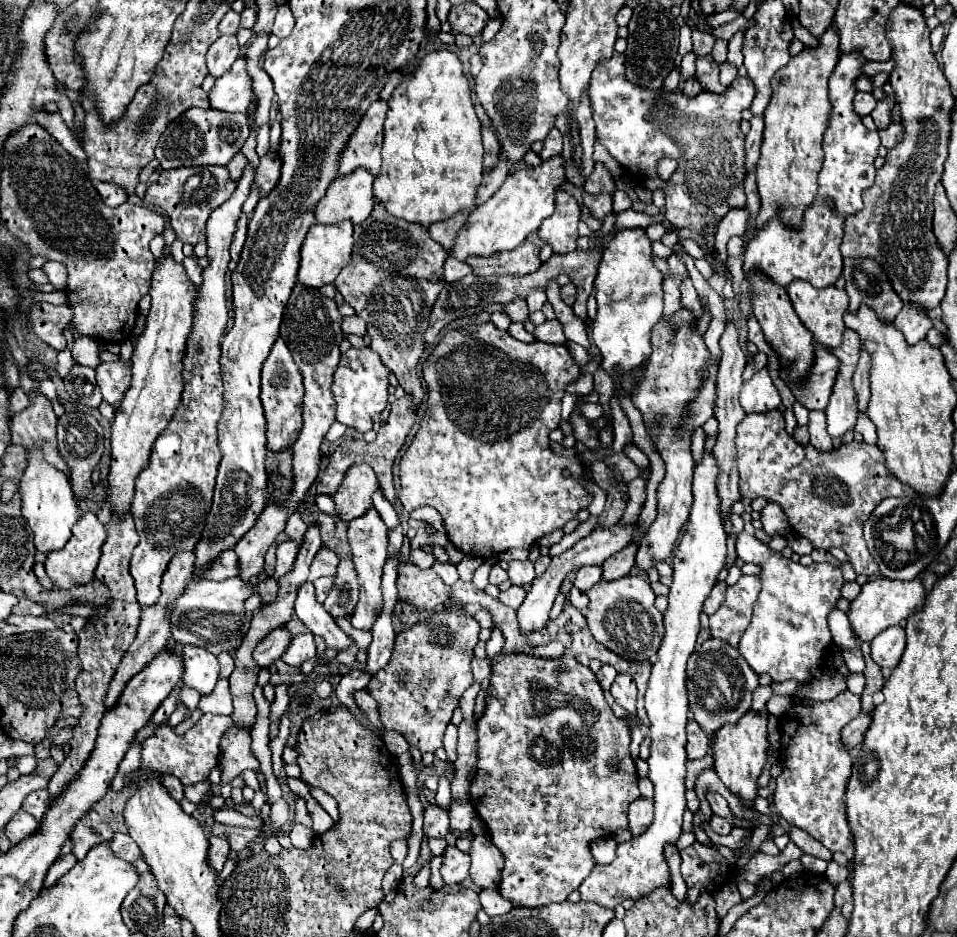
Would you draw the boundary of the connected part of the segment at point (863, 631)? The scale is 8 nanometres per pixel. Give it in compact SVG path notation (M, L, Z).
M877 577L877 579L867 581L861 587L861 593L851 601L847 617L849 617L849 623L851 623L853 635L861 643L869 643L869 641L873 641L875 635L879 635L887 627L899 625L901 621L909 619L913 613L921 611L923 603L925 603L925 591L923 591L923 585L921 585L919 577L913 579L913 581L907 581L907 583Z

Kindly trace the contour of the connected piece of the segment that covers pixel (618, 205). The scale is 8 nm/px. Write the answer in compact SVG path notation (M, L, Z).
M615 191L613 193L613 213L621 213L631 207L631 199L625 191Z

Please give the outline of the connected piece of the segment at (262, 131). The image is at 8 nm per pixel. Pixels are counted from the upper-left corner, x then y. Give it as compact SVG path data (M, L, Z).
M269 123L261 125L259 131L257 131L257 155L265 155L269 151Z

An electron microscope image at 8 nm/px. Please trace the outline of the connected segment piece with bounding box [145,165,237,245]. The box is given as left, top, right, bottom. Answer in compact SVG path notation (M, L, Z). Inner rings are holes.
M179 167L161 171L157 183L153 183L147 189L145 203L153 203L163 207L163 211L169 215L169 223L175 229L177 237L183 243L199 243L205 241L205 225L213 209L217 209L225 199L229 199L235 191L237 183L229 179L229 173L225 167Z

